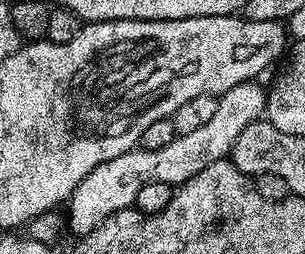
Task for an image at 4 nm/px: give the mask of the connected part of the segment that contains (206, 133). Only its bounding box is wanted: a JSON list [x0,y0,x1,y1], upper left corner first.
[67,80,267,238]

